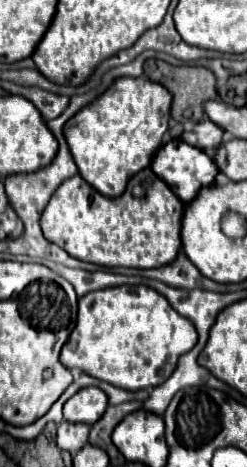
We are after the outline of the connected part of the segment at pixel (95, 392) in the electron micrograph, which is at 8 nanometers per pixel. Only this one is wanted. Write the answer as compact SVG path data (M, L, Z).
M98 387L80 389L72 399L64 405L64 419L68 423L96 423L108 407L108 397Z

